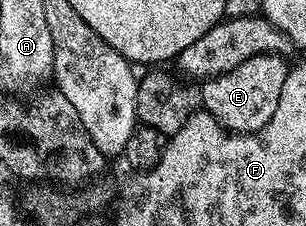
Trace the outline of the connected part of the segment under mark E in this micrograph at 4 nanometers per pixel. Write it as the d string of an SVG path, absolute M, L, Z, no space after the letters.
M257 54L220 76L205 79L201 83L202 88L200 87L201 109L213 116L231 134L256 134L272 120L276 104L280 104L280 88L284 88L288 73L286 61L287 59L279 54Z

